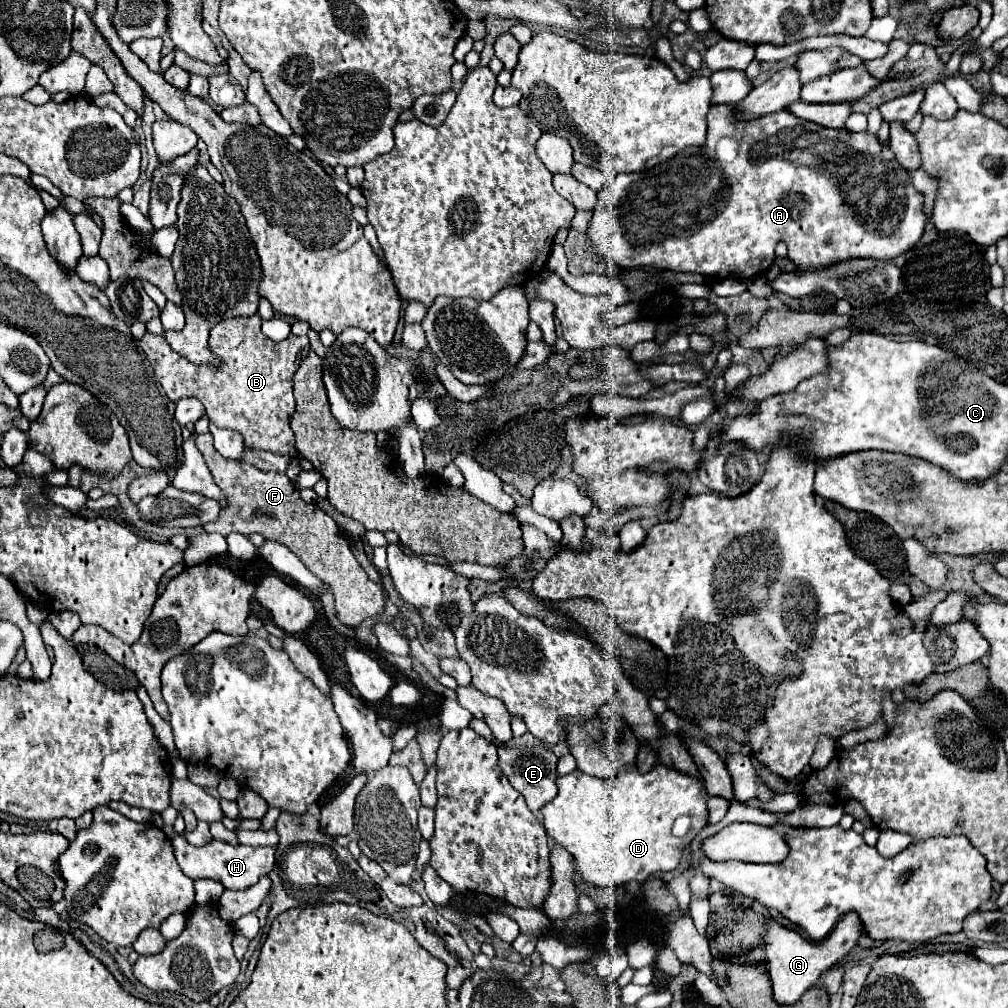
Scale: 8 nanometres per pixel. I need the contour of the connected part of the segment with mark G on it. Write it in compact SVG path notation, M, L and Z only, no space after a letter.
M847 913L837 923L837 929L833 929L831 935L825 937L823 941L819 941L819 943L807 941L797 931L791 931L789 941L785 941L785 945L777 947L777 955L773 955L773 951L767 949L767 957L765 959L753 959L753 963L763 963L765 961L767 973L771 977L773 999L779 1005L793 1005L793 1003L799 1001L799 997L807 989L811 989L815 985L815 981L819 979L821 973L831 969L837 961L841 961L857 945L861 935L863 935L863 925L859 921L859 915L857 913Z

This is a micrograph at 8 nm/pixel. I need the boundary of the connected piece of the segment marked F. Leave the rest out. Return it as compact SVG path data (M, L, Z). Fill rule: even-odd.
M197 435L195 445L205 457L205 463L213 475L213 481L225 491L227 499L231 501L229 507L221 509L219 519L215 523L203 525L207 533L221 533L227 537L229 533L237 531L243 535L261 533L265 539L283 543L289 547L291 553L295 553L301 563L315 573L319 579L323 579L331 589L335 589L337 595L337 609L341 611L339 619L347 625L357 627L365 619L383 613L385 607L385 593L377 583L373 583L367 573L357 563L347 535L339 535L337 523L319 507L309 505L301 499L299 489L291 483L291 479L285 473L265 473L257 467L245 463L245 461L229 461L223 459L211 441L211 435ZM321 531L335 531L335 533L321 533Z

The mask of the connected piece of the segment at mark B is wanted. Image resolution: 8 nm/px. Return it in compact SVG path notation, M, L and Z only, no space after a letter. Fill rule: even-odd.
M259 315L224 319L211 329L209 335L213 343L209 349L213 349L215 357L221 359L221 367L189 363L167 345L165 337L149 331L141 341L137 341L137 345L145 351L157 381L171 401L179 401L183 397L199 399L207 409L209 421L219 427L239 431L249 449L263 449L279 455L297 453L295 435L289 427L291 415L295 413L291 377L309 351L309 339L289 335L285 341L273 343L261 333Z

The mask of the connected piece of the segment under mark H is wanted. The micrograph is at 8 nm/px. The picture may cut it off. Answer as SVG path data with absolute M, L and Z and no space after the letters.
M173 837L171 843L175 849L177 863L187 877L215 879L225 889L233 889L233 891L243 891L255 885L261 875L267 875L275 867L275 847L245 847L245 845L233 847L225 841L215 841L215 839L203 847L193 847L183 837Z

